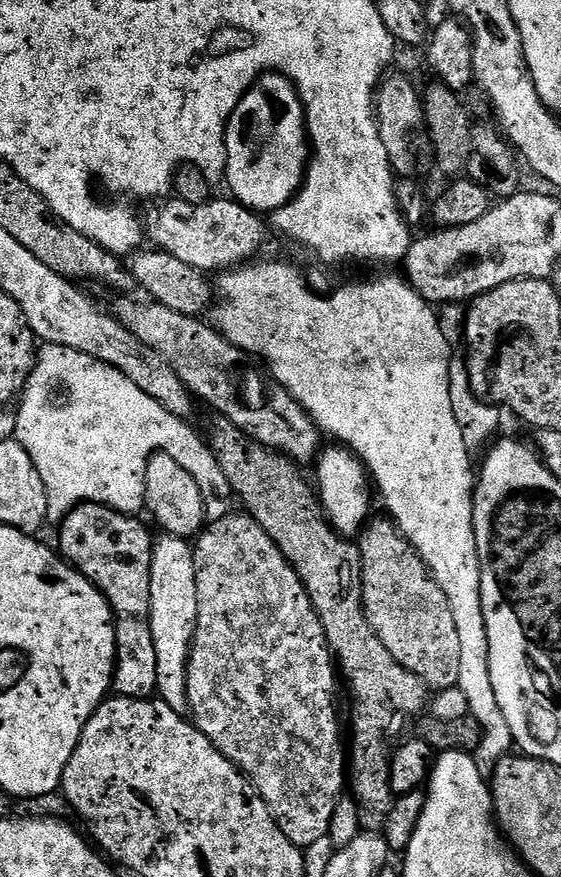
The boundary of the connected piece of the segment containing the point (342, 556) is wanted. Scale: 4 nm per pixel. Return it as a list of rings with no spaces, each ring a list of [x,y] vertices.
[[[213,415],[212,425],[206,431],[208,449],[222,466],[222,474],[226,474],[226,482],[230,482],[232,495],[237,501],[244,503],[243,511],[270,534],[270,538],[282,550],[282,554],[292,563],[292,568],[298,578],[304,583],[312,609],[322,622],[322,630],[326,634],[328,648],[332,651],[339,671],[348,679],[348,688],[352,691],[352,760],[350,756],[350,792],[356,795],[356,804],[361,808],[360,828],[366,832],[383,833],[386,822],[390,818],[390,810],[394,803],[392,790],[392,773],[390,757],[397,747],[398,741],[405,735],[408,719],[421,715],[420,707],[427,705],[430,700],[429,689],[421,680],[406,670],[382,646],[382,642],[368,625],[364,616],[364,587],[362,586],[362,570],[360,569],[359,543],[345,538],[328,523],[324,508],[320,505],[317,489],[311,483],[304,481],[299,472],[297,461],[290,460],[273,448],[262,446],[254,438],[250,438],[234,422],[225,416]]]

